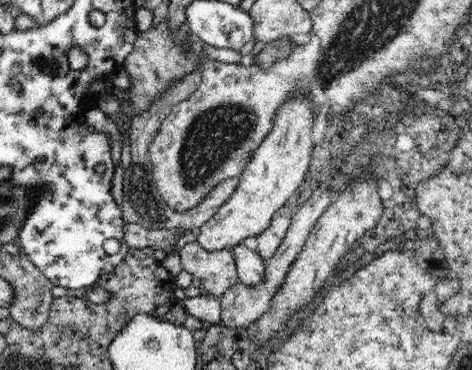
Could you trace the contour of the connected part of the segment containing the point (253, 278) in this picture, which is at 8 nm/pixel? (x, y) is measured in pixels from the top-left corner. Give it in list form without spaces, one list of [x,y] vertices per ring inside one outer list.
[[[243,242],[232,247],[235,255],[238,280],[247,286],[257,286],[263,282],[265,263],[257,251],[250,250]]]

